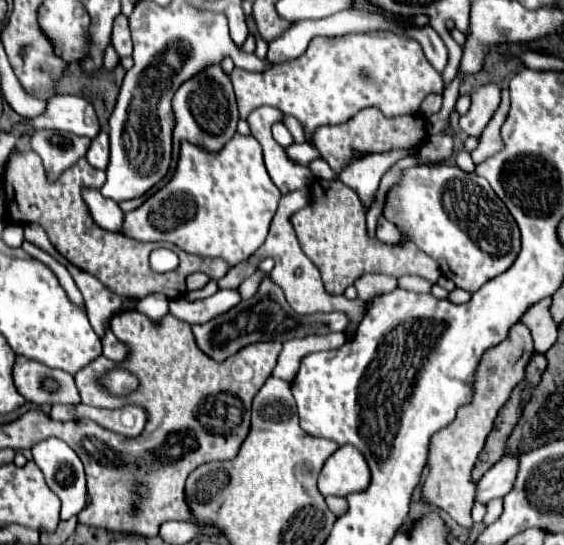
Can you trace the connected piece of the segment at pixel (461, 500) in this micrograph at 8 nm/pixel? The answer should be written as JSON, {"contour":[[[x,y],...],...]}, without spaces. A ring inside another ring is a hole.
{"contour":[[[523,324],[511,326],[503,344],[497,344],[483,354],[473,378],[473,392],[475,392],[473,400],[469,404],[459,406],[455,420],[437,434],[433,434],[431,438],[429,460],[427,460],[429,474],[421,490],[421,500],[429,506],[445,510],[455,522],[471,522],[471,508],[475,498],[475,484],[471,482],[471,470],[485,444],[487,434],[493,428],[493,420],[499,408],[507,402],[513,386],[519,384],[519,380],[523,378],[525,366],[529,364],[533,352],[535,352],[533,340],[527,326]]]}

